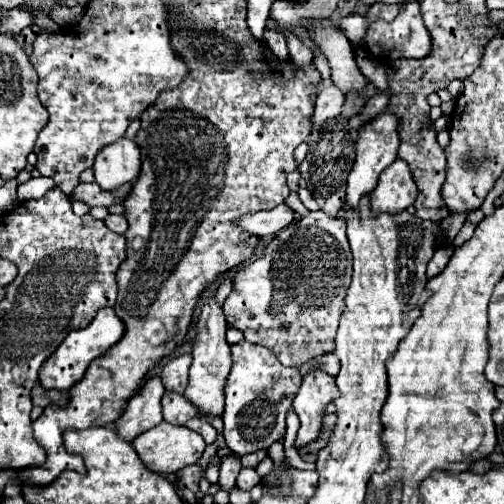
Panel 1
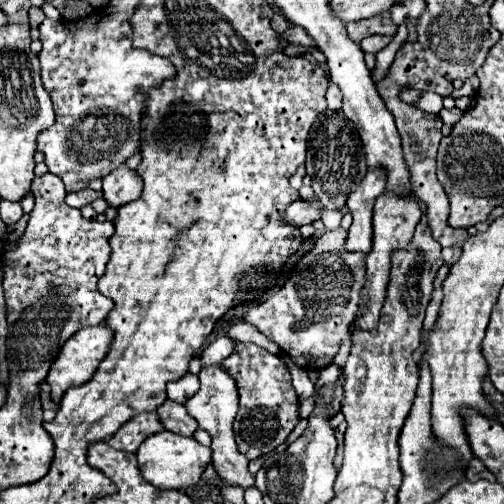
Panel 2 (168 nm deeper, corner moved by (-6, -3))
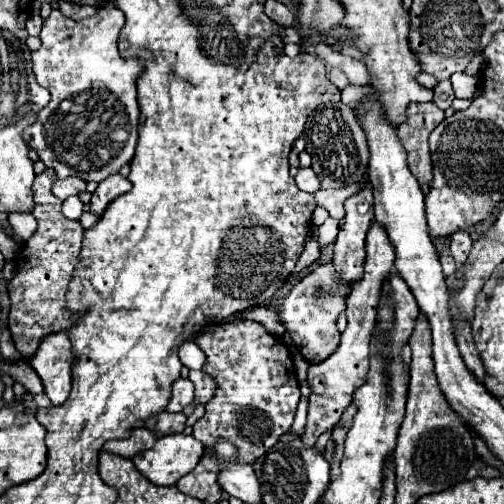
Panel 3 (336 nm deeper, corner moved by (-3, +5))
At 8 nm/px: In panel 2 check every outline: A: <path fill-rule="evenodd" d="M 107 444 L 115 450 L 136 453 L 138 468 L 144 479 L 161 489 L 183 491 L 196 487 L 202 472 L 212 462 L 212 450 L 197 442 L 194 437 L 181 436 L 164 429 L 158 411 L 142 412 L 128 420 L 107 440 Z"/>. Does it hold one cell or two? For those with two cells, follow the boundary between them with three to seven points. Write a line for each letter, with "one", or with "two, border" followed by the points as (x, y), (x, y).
A: two, border (165, 429), (150, 435), (137, 448), (136, 452)

